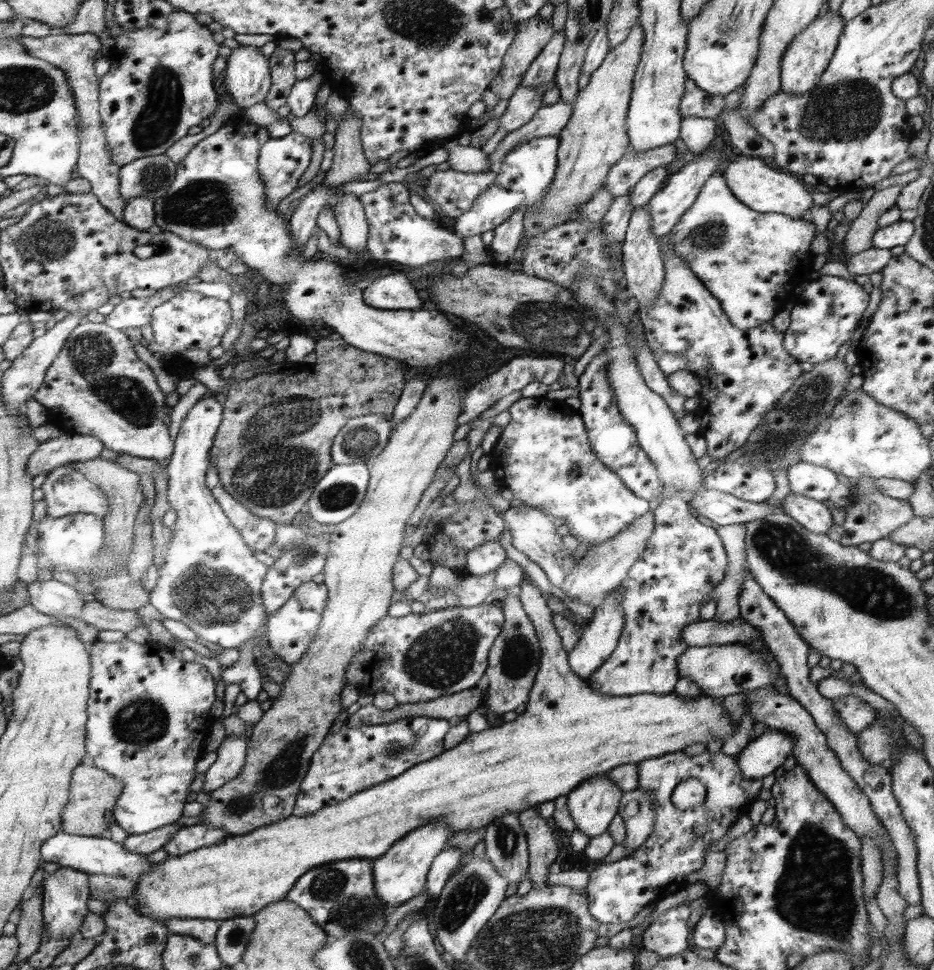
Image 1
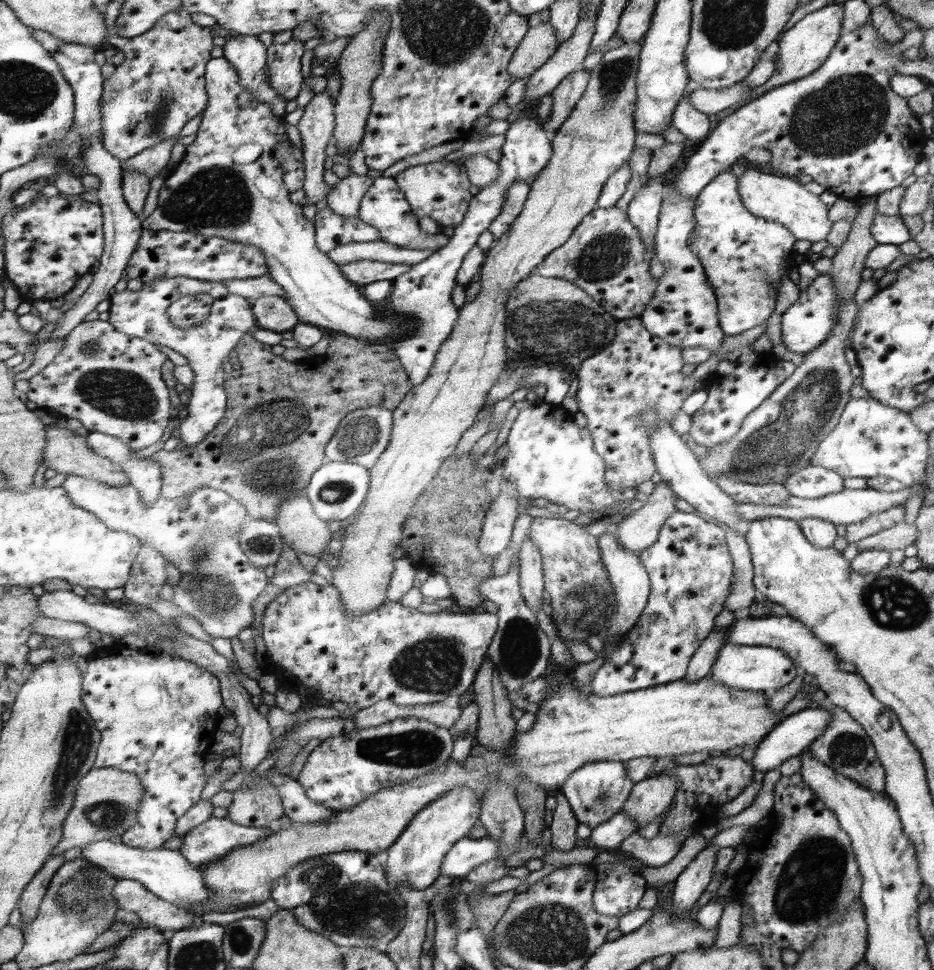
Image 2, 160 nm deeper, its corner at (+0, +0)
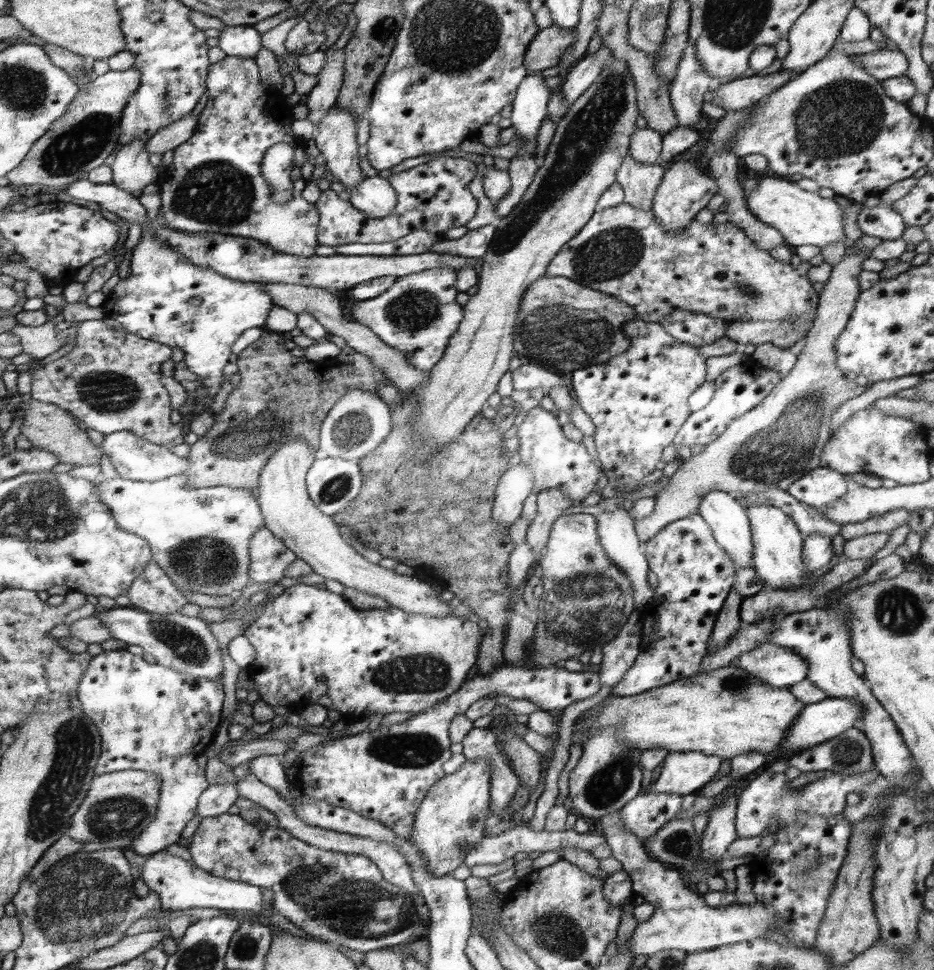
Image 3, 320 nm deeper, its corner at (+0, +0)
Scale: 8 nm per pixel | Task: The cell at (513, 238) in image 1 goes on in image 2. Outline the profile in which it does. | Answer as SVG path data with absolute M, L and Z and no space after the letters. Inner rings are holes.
M514 182L506 190L506 200L504 200L502 212L498 214L498 218L488 228L495 240L506 234L506 231L510 230L512 222L520 216L528 198L530 186L531 184L526 184L526 182Z

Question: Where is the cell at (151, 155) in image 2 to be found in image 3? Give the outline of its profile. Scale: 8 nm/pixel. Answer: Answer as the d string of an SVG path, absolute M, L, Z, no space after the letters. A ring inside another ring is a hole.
M193 113L186 115L176 123L161 129L152 138L147 140L147 149L150 152L164 154L184 144L196 130L198 117Z

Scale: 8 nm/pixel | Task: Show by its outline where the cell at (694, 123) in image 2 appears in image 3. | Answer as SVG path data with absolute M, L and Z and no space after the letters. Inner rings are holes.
M688 39L679 60L674 78L669 84L669 97L680 125L692 127L698 122L702 111L702 94L718 88L717 79L707 75L696 56L693 40Z

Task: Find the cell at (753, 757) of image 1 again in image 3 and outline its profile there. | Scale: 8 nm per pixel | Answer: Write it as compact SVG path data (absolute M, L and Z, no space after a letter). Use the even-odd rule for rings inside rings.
M827 697L816 704L808 704L798 715L794 725L790 725L790 729L786 729L782 743L780 743L781 749L788 752L788 750L804 750L822 745L836 736L844 735L846 730L858 727L862 713L862 706L856 700L848 700L848 698Z

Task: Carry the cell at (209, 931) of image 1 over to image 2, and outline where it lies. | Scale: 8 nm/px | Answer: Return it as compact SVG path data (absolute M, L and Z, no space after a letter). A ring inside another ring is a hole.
M119 879L117 886L113 887L113 897L117 900L118 908L136 912L140 918L140 922L152 927L157 927L160 931L165 933L173 933L202 923L200 917L192 917L189 911L182 910L162 900L160 896L156 896L153 892L150 892L141 881Z

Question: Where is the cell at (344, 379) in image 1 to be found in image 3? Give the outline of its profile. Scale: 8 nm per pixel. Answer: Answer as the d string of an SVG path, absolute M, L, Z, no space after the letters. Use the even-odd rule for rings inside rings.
M263 330L258 340L246 347L238 355L236 364L240 374L239 387L233 389L226 399L222 412L215 415L212 429L191 445L191 451L184 460L182 476L187 478L186 488L212 488L215 486L232 486L250 489L254 494L260 484L261 472L265 469L270 456L278 447L298 437L318 448L319 428L328 411L349 390L360 389L377 395L380 385L392 385L391 382L374 366L369 356L356 352L350 346L341 348L334 359L309 361L305 356L293 356L284 342L286 335Z

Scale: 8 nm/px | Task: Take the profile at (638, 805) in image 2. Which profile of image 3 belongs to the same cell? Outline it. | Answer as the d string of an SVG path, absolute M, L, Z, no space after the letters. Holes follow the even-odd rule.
M669 752L663 760L660 777L641 794L678 794L686 796L698 792L720 770L723 761L719 756L707 755L703 752Z

